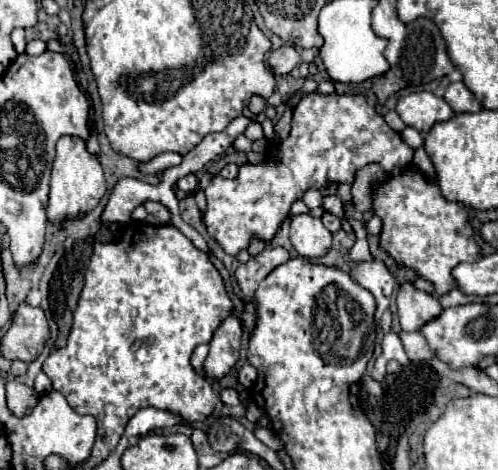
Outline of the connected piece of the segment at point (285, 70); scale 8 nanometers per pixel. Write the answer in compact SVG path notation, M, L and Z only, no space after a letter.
M280 46L270 52L268 64L276 76L284 76L290 74L292 68L300 64L300 54L294 50L294 46Z

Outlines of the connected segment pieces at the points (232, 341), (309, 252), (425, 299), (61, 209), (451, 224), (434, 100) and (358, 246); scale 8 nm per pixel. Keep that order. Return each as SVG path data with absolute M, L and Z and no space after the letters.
M228 316L210 340L210 352L202 366L206 378L220 380L222 376L226 376L238 362L240 348L242 348L242 326L238 324L238 318Z
M302 214L290 222L290 242L304 258L322 258L332 248L332 234L324 228L320 218Z
M412 282L400 284L396 304L398 320L404 332L418 330L422 324L426 324L426 320L432 320L438 316L438 312L442 312L440 302L432 294L418 290Z
M62 136L56 142L56 160L52 166L50 180L50 200L48 200L48 220L62 222L64 218L78 218L90 212L106 192L104 170L96 154L90 154L86 142L78 136Z
M414 166L406 168L398 176L390 176L376 188L374 214L384 222L380 246L400 264L430 280L436 288L436 298L456 288L454 278L450 276L456 264L474 262L480 256L466 208L462 204L448 202L440 194L440 188L434 182L428 182L426 176Z
M412 92L398 100L398 116L406 126L416 128L418 132L428 132L436 120L450 120L454 116L452 108L432 92Z
M345 214L344 217L346 220L350 220L350 225L353 228L353 231L356 232L356 244L352 246L350 250L350 260L370 260L370 250L368 250L368 240L366 240L366 232L362 230L362 224L356 222L354 218L349 217Z

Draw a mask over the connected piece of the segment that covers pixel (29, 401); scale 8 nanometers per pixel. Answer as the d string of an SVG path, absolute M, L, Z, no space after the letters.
M8 380L6 384L6 398L8 398L8 408L16 414L16 416L26 416L34 410L34 406L38 404L40 394L16 380Z

